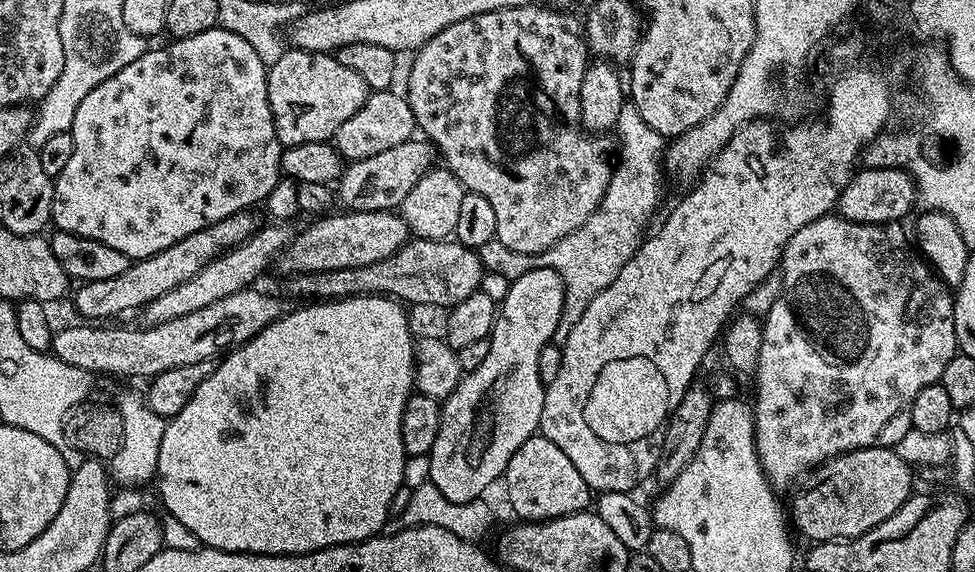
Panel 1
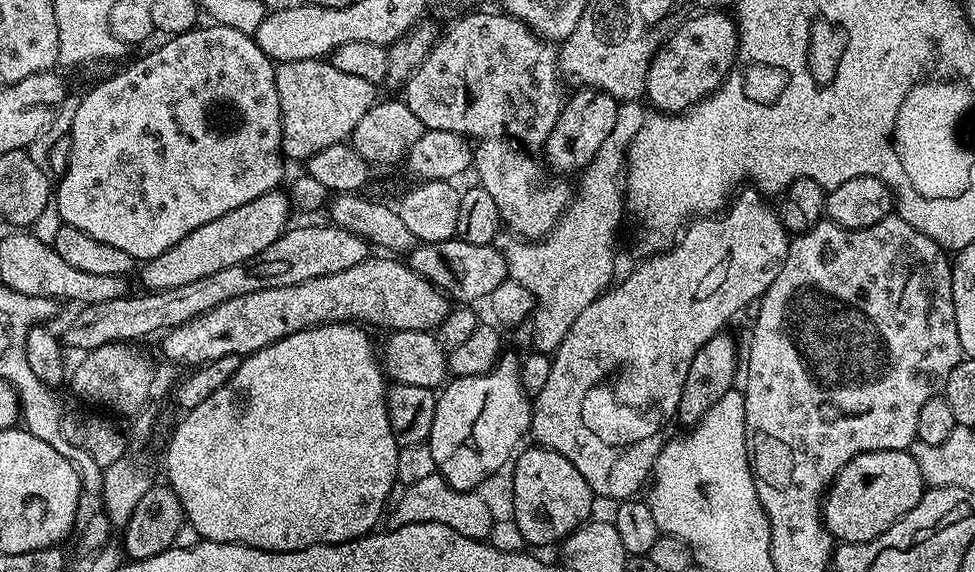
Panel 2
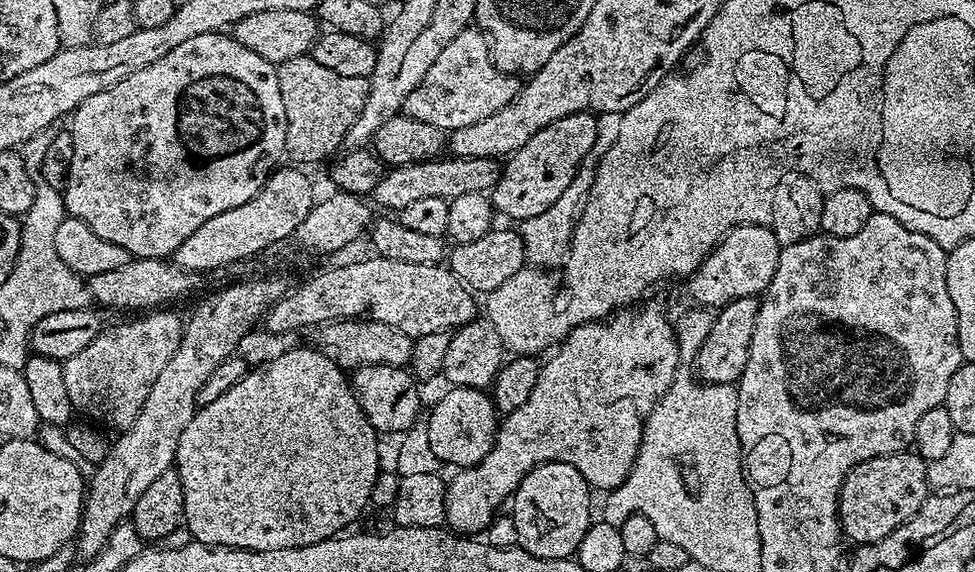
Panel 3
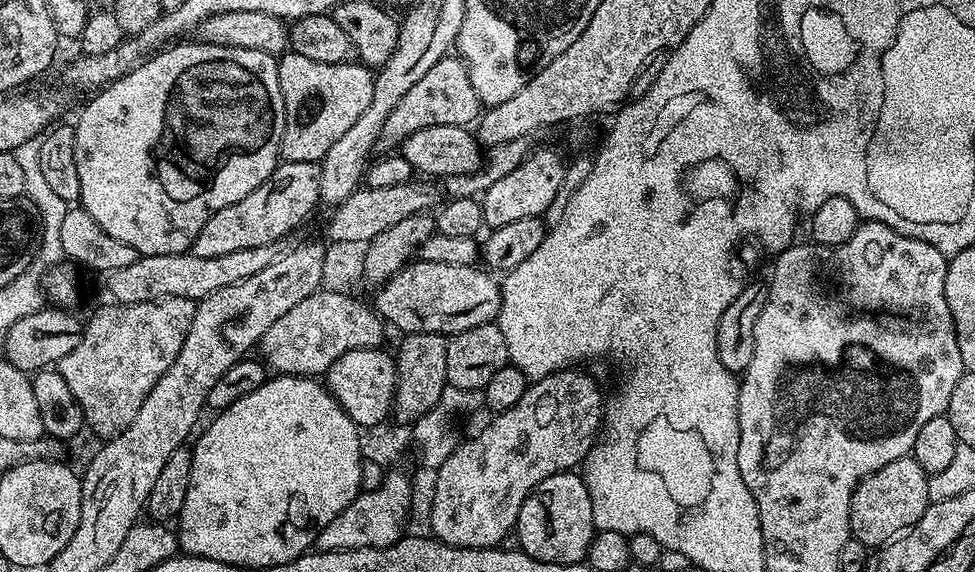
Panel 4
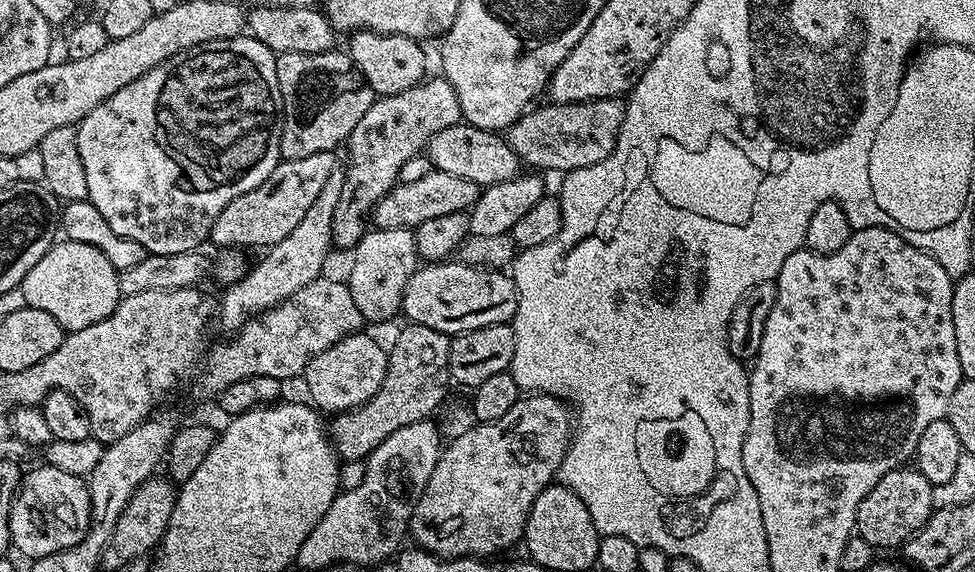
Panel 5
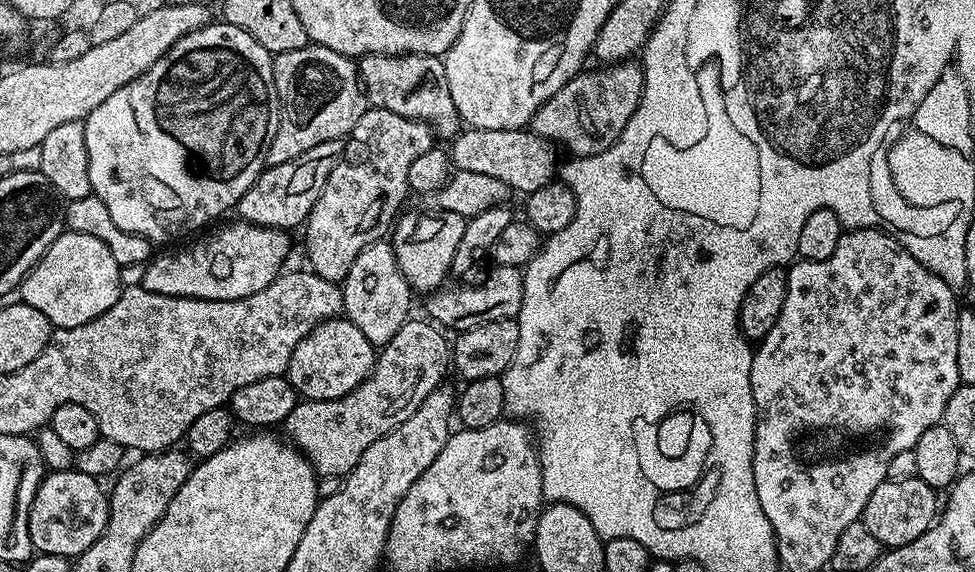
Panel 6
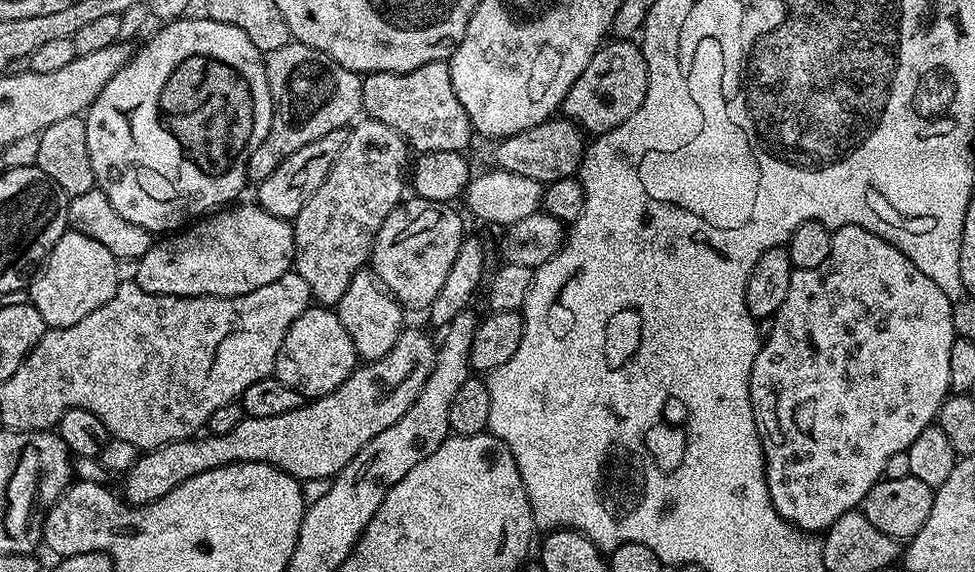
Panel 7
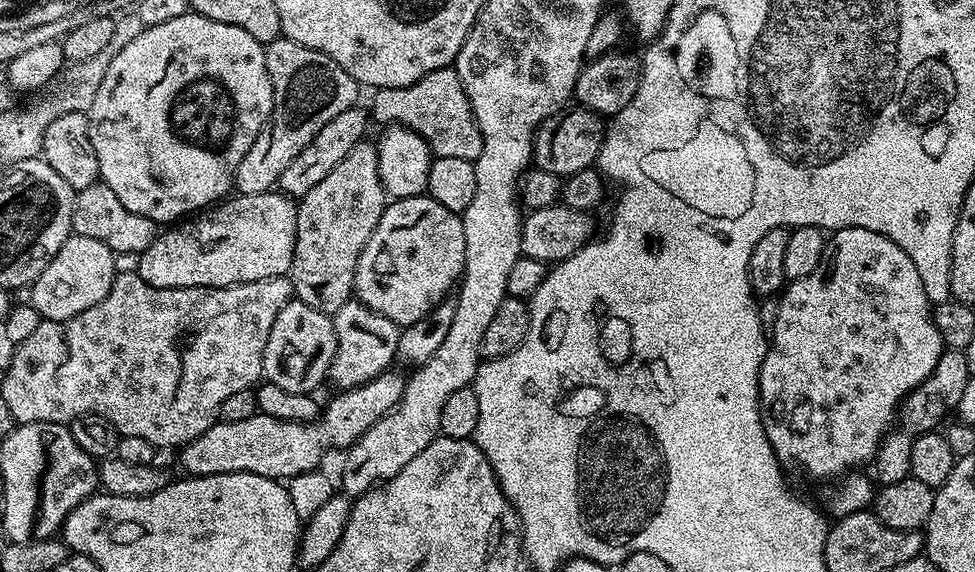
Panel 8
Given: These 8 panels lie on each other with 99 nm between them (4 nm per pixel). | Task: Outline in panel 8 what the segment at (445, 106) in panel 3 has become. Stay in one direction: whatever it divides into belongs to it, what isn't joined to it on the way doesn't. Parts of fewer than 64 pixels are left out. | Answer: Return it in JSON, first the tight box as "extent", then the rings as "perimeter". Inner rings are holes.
{"extent":[290,144,386,314],"perimeter":[[[356,144],[310,194],[299,197],[290,273],[295,299],[327,314],[342,310],[344,303],[353,299],[358,258],[366,242],[370,242],[370,234],[374,234],[374,226],[378,226],[385,207],[386,193],[378,174],[376,145]]]}

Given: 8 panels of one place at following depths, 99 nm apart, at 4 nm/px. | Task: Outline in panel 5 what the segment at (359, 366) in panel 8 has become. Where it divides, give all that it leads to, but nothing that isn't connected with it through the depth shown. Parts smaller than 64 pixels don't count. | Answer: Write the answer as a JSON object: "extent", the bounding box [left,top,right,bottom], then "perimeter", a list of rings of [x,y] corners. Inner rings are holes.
{"extent":[346,227,418,324],"perimeter":[[[373,227],[365,231],[364,237],[351,249],[352,265],[348,268],[346,283],[350,298],[364,315],[365,321],[380,324],[391,316],[400,316],[404,303],[404,291],[409,276],[416,273],[418,257],[416,255],[416,234],[413,229],[399,228],[386,230]]]}

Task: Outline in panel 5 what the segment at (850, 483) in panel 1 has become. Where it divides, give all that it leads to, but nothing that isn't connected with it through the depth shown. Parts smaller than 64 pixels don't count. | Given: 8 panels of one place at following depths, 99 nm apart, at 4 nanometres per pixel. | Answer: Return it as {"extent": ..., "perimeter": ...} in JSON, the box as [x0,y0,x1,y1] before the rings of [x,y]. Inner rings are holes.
{"extent":[855,466,932,550],"perimeter":[[[901,466],[886,474],[886,478],[882,478],[882,482],[878,482],[866,498],[862,498],[856,515],[855,535],[864,539],[874,550],[899,549],[932,517],[932,486],[912,466]]]}

